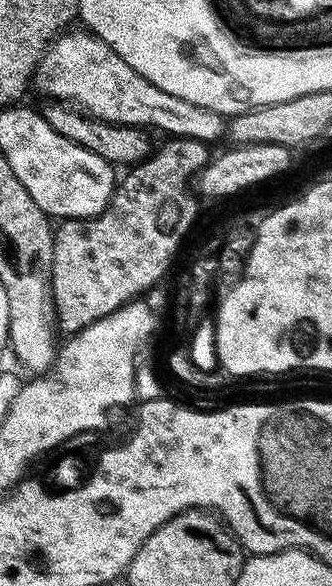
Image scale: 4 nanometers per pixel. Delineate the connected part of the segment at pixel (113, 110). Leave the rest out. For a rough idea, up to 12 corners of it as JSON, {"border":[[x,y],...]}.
{"border":[[82,28],[32,79],[101,122],[215,144],[223,115],[144,80]]}

